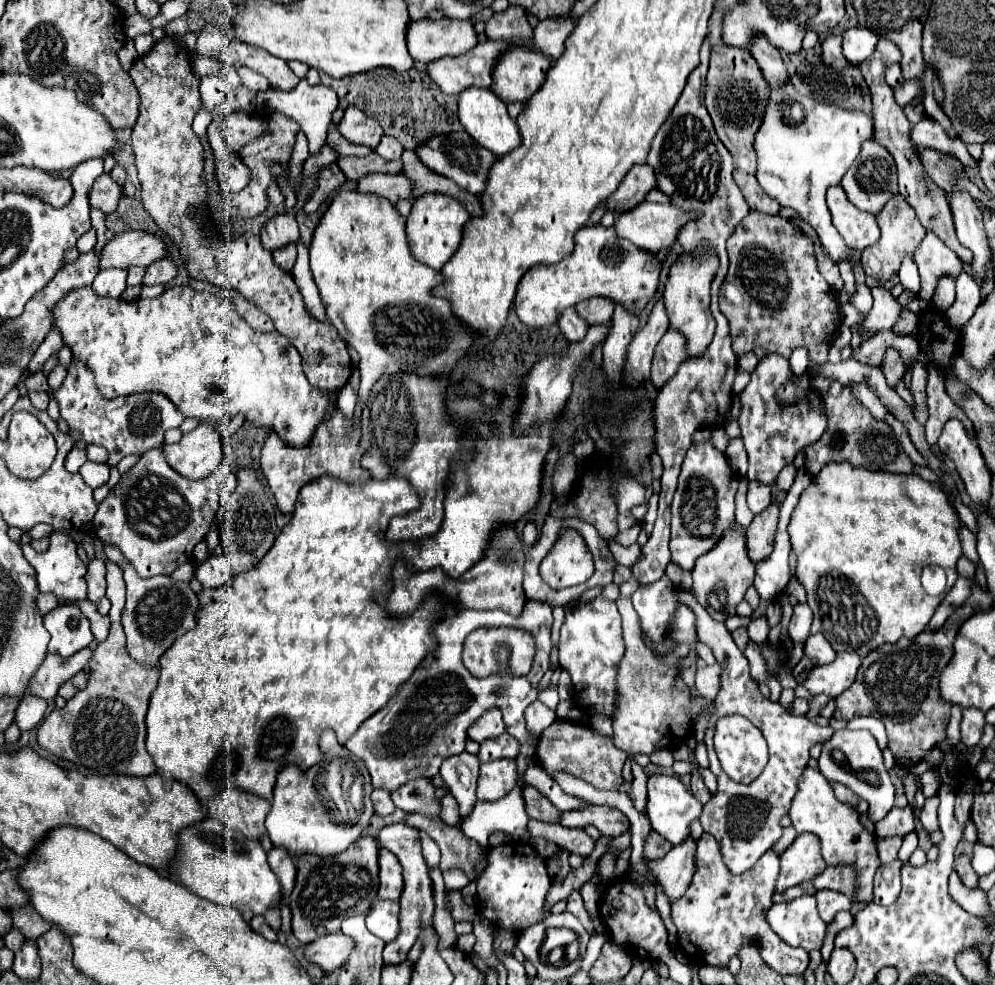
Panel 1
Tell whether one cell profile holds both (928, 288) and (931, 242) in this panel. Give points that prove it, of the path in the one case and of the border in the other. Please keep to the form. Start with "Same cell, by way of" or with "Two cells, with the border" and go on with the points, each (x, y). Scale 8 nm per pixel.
Same cell, by way of (931, 266)

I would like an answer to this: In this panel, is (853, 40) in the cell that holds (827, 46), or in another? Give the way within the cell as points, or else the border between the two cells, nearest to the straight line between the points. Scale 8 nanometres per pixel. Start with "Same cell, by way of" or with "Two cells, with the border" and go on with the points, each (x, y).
Two cells, with the border (843, 34), (842, 49), (844, 55), (847, 57), (847, 60), (851, 63), (851, 66)

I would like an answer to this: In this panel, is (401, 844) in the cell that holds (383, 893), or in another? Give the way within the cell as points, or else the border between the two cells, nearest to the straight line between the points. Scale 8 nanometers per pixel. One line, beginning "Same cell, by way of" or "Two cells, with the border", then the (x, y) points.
Two cells, with the border (381, 848), (393, 853), (401, 865), (404, 890), (399, 902)

